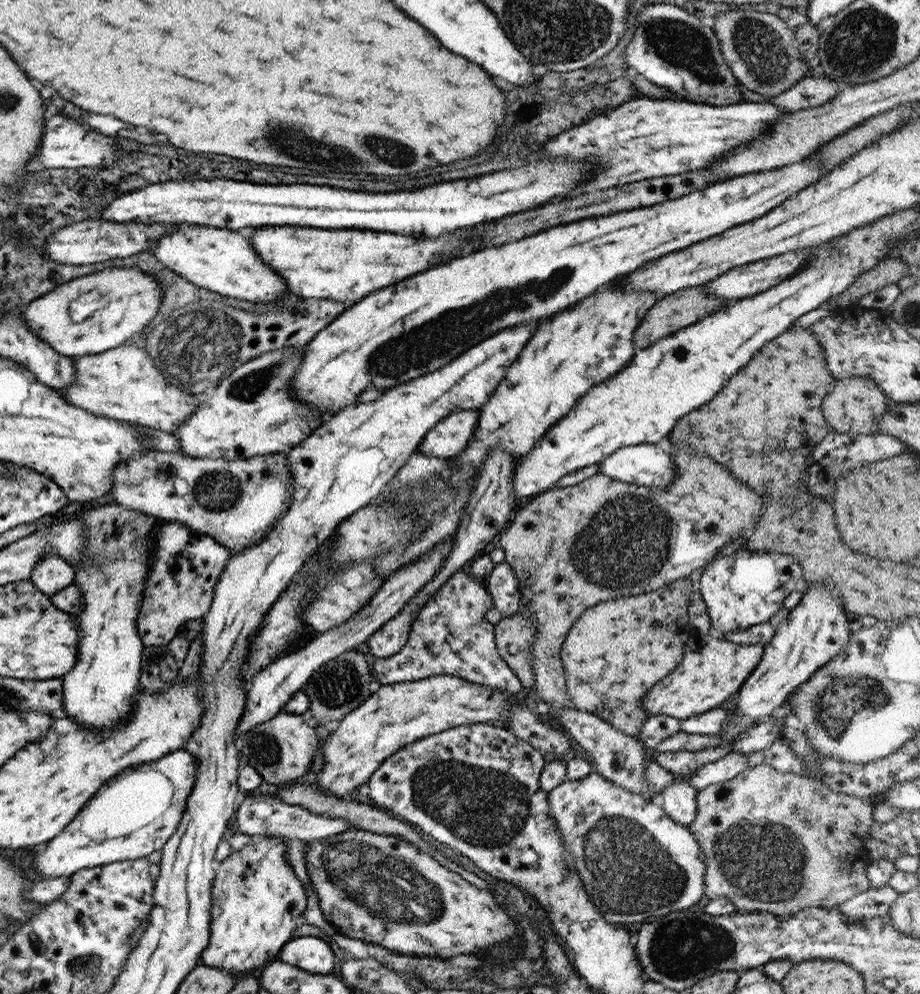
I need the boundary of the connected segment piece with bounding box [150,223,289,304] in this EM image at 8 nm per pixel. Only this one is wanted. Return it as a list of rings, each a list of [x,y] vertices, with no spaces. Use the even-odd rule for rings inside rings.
[[[180,223],[174,225],[174,230],[158,238],[152,248],[150,248],[157,260],[163,262],[169,270],[185,278],[187,282],[193,282],[199,288],[206,288],[209,292],[218,292],[221,296],[231,297],[243,301],[251,301],[255,304],[261,302],[278,301],[289,293],[284,280],[277,274],[260,256],[253,250],[248,238],[243,238],[237,231],[213,226],[200,226],[195,224]]]

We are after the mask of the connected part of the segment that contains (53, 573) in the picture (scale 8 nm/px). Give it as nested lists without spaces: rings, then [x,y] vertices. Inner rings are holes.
[[[43,553],[29,580],[43,594],[55,594],[72,584],[74,568],[51,553]]]

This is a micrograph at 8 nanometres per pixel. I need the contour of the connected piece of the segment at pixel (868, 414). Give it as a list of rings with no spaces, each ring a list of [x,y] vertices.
[[[850,376],[835,379],[820,402],[821,414],[831,431],[853,436],[871,435],[874,426],[890,406],[888,398],[869,378]]]

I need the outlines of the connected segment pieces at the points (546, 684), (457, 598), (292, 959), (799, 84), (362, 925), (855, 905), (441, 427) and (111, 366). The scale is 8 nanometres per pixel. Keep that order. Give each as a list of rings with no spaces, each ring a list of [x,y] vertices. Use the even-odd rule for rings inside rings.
[[[669,443],[671,444],[669,454],[676,464],[676,473],[667,489],[653,491],[653,489],[649,489],[647,486],[626,484],[613,479],[609,480],[605,475],[597,473],[589,478],[585,478],[579,484],[565,486],[565,488],[549,489],[544,493],[530,498],[516,508],[509,523],[500,532],[497,544],[499,544],[499,549],[504,553],[504,563],[511,567],[511,570],[515,573],[520,590],[521,604],[526,606],[526,615],[535,624],[535,631],[533,631],[535,632],[535,639],[531,645],[530,656],[534,674],[533,692],[550,708],[560,708],[560,706],[574,708],[573,703],[566,695],[566,680],[560,661],[560,648],[565,636],[569,633],[569,629],[575,623],[575,619],[586,608],[609,599],[630,597],[643,594],[644,592],[651,592],[668,582],[687,577],[693,570],[709,564],[713,558],[717,557],[717,554],[721,552],[725,544],[729,544],[729,542],[733,542],[737,538],[745,537],[748,532],[751,532],[755,523],[759,521],[759,515],[761,515],[761,499],[759,495],[756,495],[747,485],[741,483],[726,468],[717,464],[716,461],[711,460],[708,456],[696,456],[690,450],[690,446],[686,446],[686,444]]]
[[[467,567],[451,574],[424,600],[420,609],[411,622],[404,645],[393,657],[372,662],[373,680],[380,685],[390,685],[449,675],[509,693],[522,690],[519,679],[497,652],[493,626],[483,618],[483,613],[493,609],[492,600],[486,588],[471,579]]]
[[[310,935],[285,941],[277,958],[288,966],[295,966],[311,975],[330,975],[333,968],[333,952],[329,945]]]
[[[817,73],[797,81],[791,88],[771,98],[770,101],[791,112],[821,106],[835,98],[839,91],[838,83],[824,79]]]
[[[355,828],[306,843],[307,876],[324,917],[334,924],[339,934],[378,944],[397,953],[426,955],[436,960],[456,959],[459,954],[473,955],[495,942],[518,936],[513,919],[501,909],[489,890],[470,884],[447,866],[439,866],[433,858],[419,852],[400,836],[381,836]]]
[[[887,884],[877,888],[869,887],[853,898],[846,900],[843,904],[828,909],[843,913],[847,919],[877,919],[883,921],[897,895],[898,892],[895,892]]]
[[[478,409],[458,410],[436,422],[418,442],[416,450],[425,456],[454,457],[470,441]]]
[[[119,346],[99,354],[71,357],[71,360],[75,367],[74,381],[57,390],[57,394],[94,415],[148,426],[171,435],[193,414],[203,397],[203,394],[192,395],[171,386],[159,374],[152,358],[133,346],[127,346],[127,354],[125,346]]]

